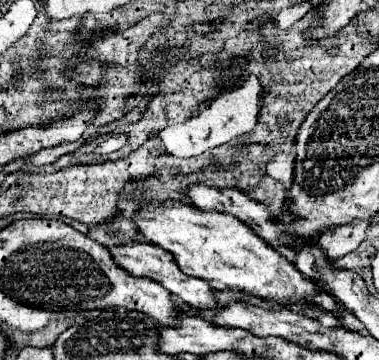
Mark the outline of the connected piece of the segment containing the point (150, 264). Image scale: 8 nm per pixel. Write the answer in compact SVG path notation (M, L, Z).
M128 242L128 244L120 244L120 246L110 246L108 248L114 262L124 268L126 272L130 272L132 276L146 276L146 278L152 278L156 282L160 282L164 288L168 288L174 296L178 296L180 300L184 300L186 304L194 306L194 308L216 308L218 306L218 298L216 298L216 290L210 286L210 282L202 280L202 278L196 278L196 276L186 276L174 256L166 250L162 250L160 246L154 246L150 242Z

